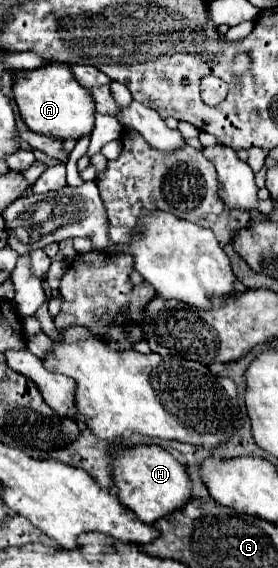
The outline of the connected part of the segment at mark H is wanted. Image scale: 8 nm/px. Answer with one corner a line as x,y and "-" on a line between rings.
136,446
116,456
112,462
112,476
120,490
120,502
146,524
154,524
192,500
192,480
186,468
160,446

